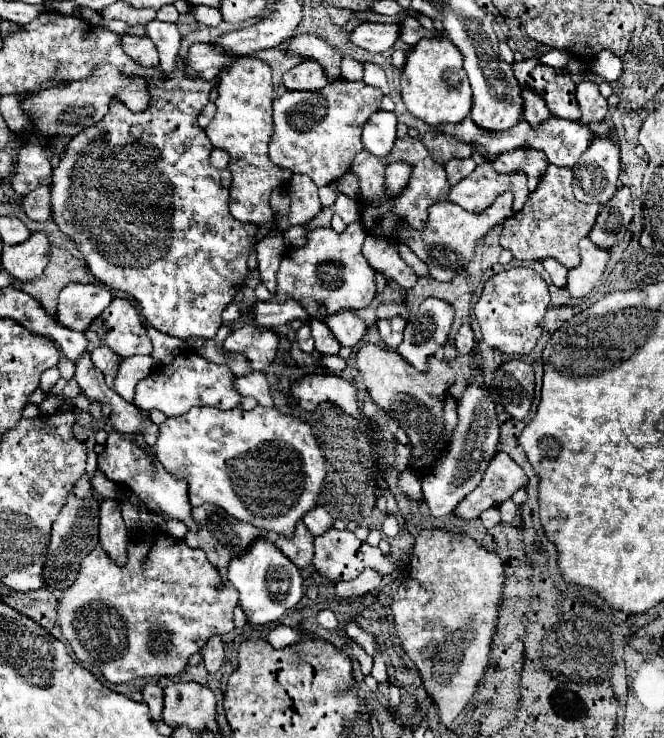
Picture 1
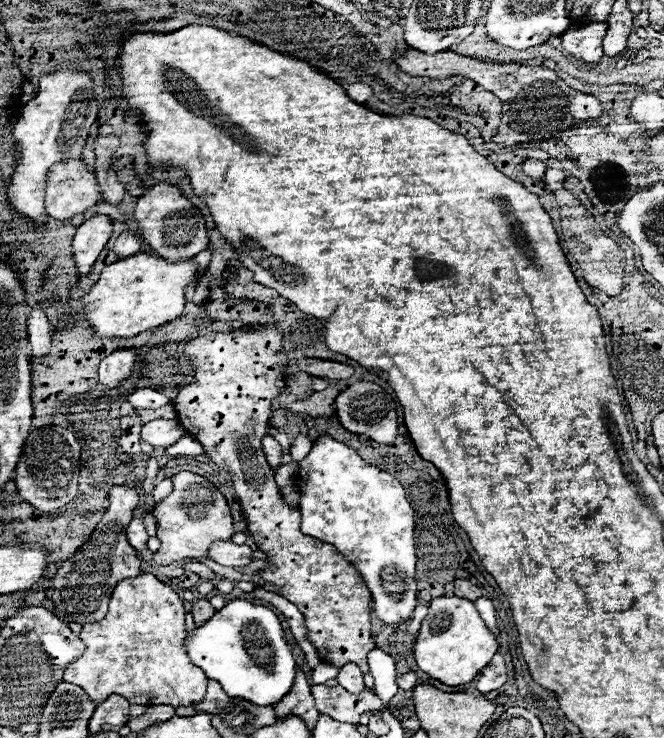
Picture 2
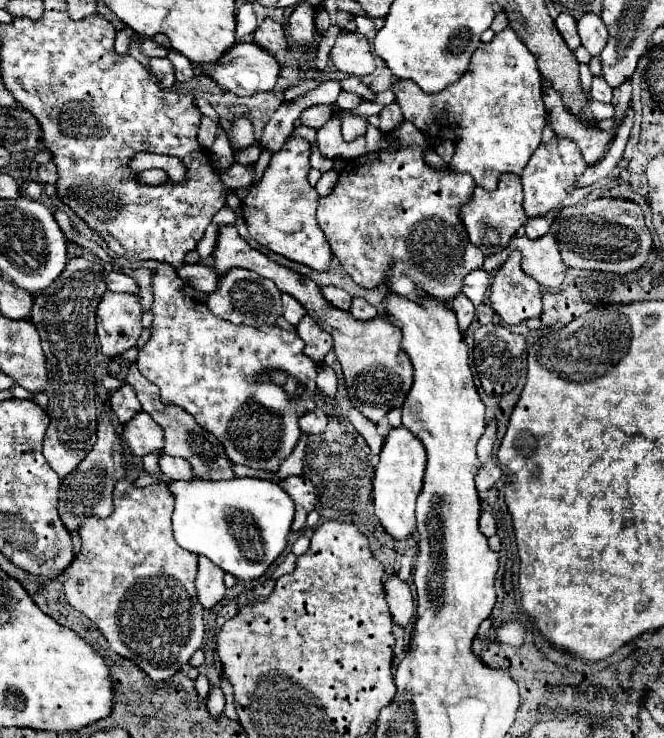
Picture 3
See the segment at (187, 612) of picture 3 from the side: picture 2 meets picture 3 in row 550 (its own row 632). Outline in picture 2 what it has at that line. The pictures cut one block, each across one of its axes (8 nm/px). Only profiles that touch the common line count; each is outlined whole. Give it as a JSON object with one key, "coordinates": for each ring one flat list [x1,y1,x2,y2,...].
{"coordinates":[[140,574,136,578,120,580,112,592,108,614,96,624,82,626,82,632,78,636,88,648,76,662,72,662,66,668,64,682,80,686,96,706,112,694,124,696,130,704,144,704,144,706,166,704,166,706,178,708,178,706,200,704,206,694,208,678,188,658,188,652,184,646,184,638,188,636,184,614,186,614,186,608,180,596,168,584,160,582,156,576]]}

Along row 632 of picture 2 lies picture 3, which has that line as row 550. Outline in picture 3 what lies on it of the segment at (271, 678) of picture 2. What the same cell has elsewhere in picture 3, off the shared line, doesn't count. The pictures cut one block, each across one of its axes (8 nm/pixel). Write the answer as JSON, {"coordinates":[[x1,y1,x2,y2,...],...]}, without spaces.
{"coordinates":[[234,478,222,482,170,482,168,486,176,498,172,514,176,542,188,552,210,558,234,578,244,582,262,578,286,548,294,502,278,484,258,478]]}

